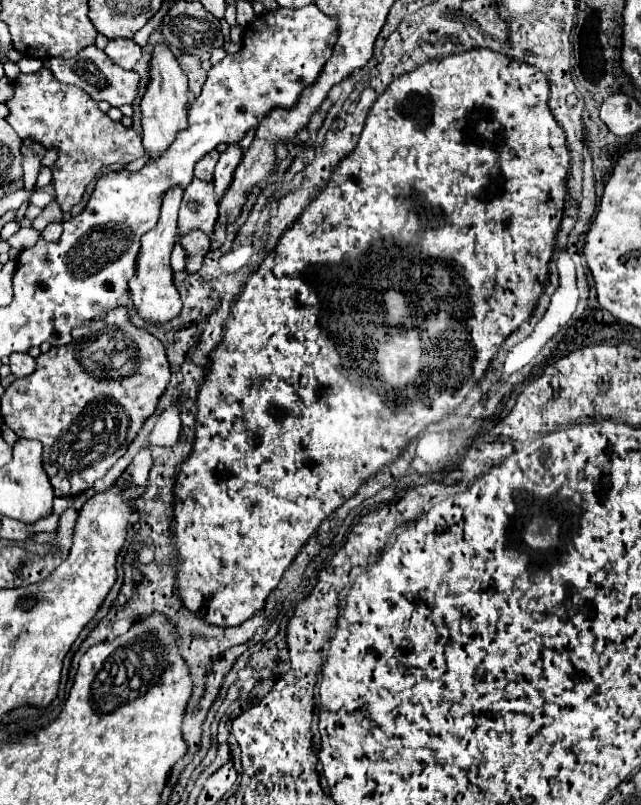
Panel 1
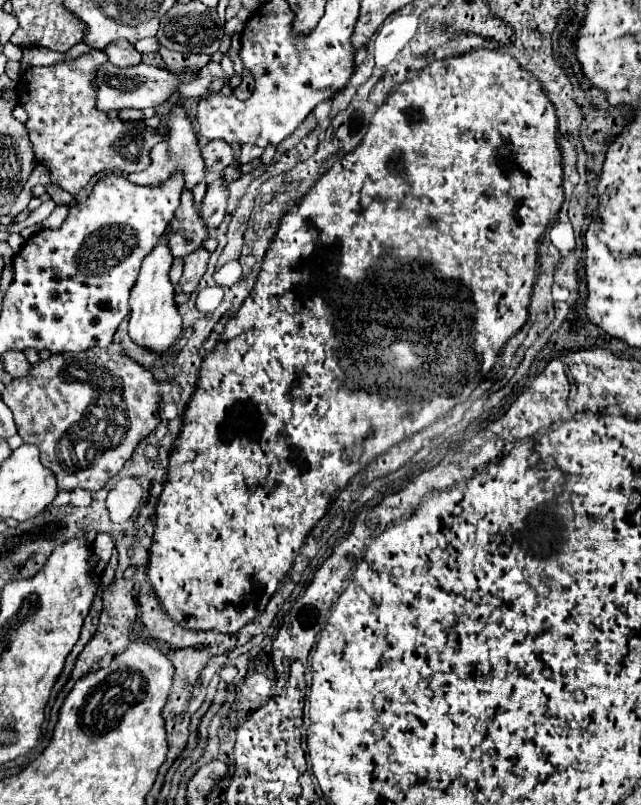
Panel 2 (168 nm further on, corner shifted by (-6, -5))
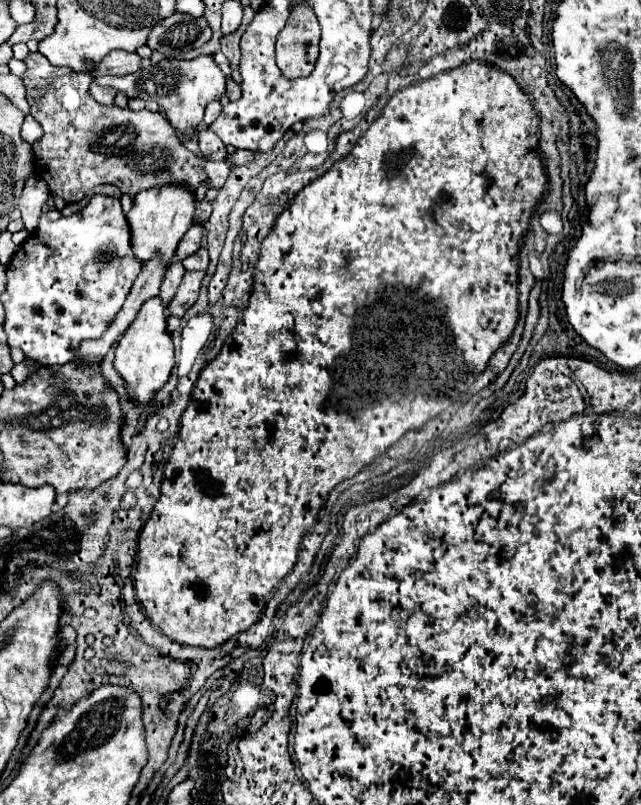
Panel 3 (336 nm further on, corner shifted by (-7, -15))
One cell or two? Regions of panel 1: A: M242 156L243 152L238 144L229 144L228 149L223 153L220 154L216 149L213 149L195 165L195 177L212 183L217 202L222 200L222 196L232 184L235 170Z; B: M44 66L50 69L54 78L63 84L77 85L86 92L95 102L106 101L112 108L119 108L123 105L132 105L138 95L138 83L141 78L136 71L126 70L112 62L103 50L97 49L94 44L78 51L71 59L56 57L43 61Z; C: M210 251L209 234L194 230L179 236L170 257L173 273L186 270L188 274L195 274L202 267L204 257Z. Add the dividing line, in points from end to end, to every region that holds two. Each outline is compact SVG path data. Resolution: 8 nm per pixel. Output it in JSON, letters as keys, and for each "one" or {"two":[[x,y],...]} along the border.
{"A":{"two":[[220,154],[213,168],[212,181]]},"B":"one","C":{"two":[[177,241],[184,250],[185,269]]}}

